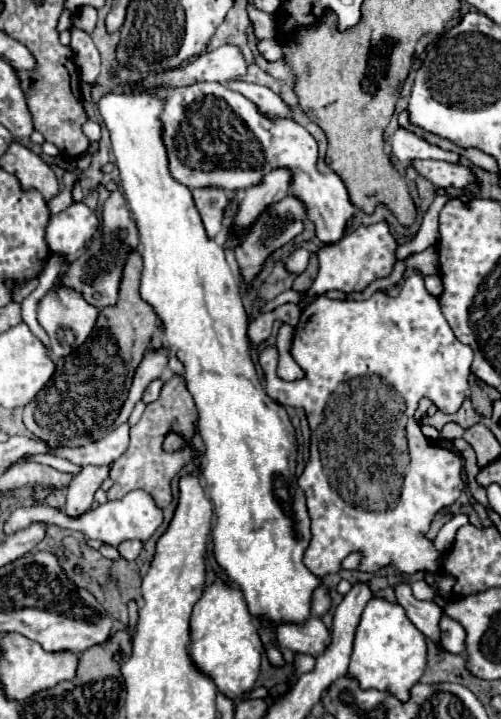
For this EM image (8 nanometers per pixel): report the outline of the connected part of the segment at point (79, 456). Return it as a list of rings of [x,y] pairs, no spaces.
[[[127,422],[113,428],[111,434],[101,438],[99,442],[91,442],[81,448],[55,448],[55,454],[61,458],[67,458],[69,462],[77,466],[89,466],[89,464],[111,464],[115,458],[119,458],[128,448],[130,440],[130,426]]]

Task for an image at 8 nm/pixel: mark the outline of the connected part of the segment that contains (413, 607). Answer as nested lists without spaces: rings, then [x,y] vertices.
[[[399,584],[395,588],[395,596],[397,596],[397,602],[405,608],[409,620],[431,640],[437,644],[439,652],[443,652],[441,648],[441,628],[439,628],[439,622],[441,622],[441,616],[443,616],[443,608],[429,600],[429,602],[419,602],[413,598],[411,594],[411,586],[409,584]]]

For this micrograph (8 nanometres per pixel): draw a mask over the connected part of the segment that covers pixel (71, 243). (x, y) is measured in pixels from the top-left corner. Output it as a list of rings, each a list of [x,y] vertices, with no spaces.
[[[81,202],[71,204],[67,210],[49,218],[45,234],[49,250],[63,252],[73,258],[95,234],[97,226],[99,226],[97,216],[85,204]]]

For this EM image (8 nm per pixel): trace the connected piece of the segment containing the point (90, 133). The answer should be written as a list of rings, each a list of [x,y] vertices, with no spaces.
[[[87,120],[87,122],[83,124],[83,134],[85,134],[91,142],[97,142],[97,140],[101,138],[101,128],[99,128],[99,124],[97,124],[97,122]]]

